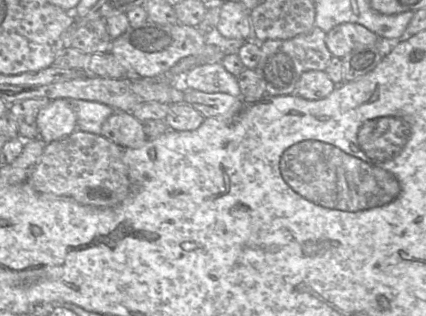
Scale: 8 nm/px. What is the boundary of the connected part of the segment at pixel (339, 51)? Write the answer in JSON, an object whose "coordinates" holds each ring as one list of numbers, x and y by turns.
{"coordinates":[[342,23,326,33,326,46,335,57,346,54,362,45,380,44,380,37,358,23]]}

